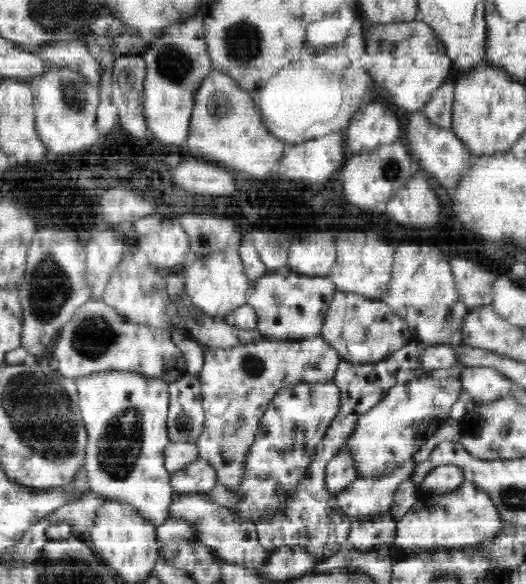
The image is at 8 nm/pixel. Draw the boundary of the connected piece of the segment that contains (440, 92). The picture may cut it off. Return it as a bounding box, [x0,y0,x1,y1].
[422,79,455,129]

